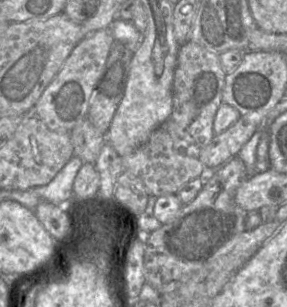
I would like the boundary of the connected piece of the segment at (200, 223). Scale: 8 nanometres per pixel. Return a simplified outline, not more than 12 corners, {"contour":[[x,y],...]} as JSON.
{"contour":[[235,156],[151,232],[145,280],[158,291],[245,231]]}

